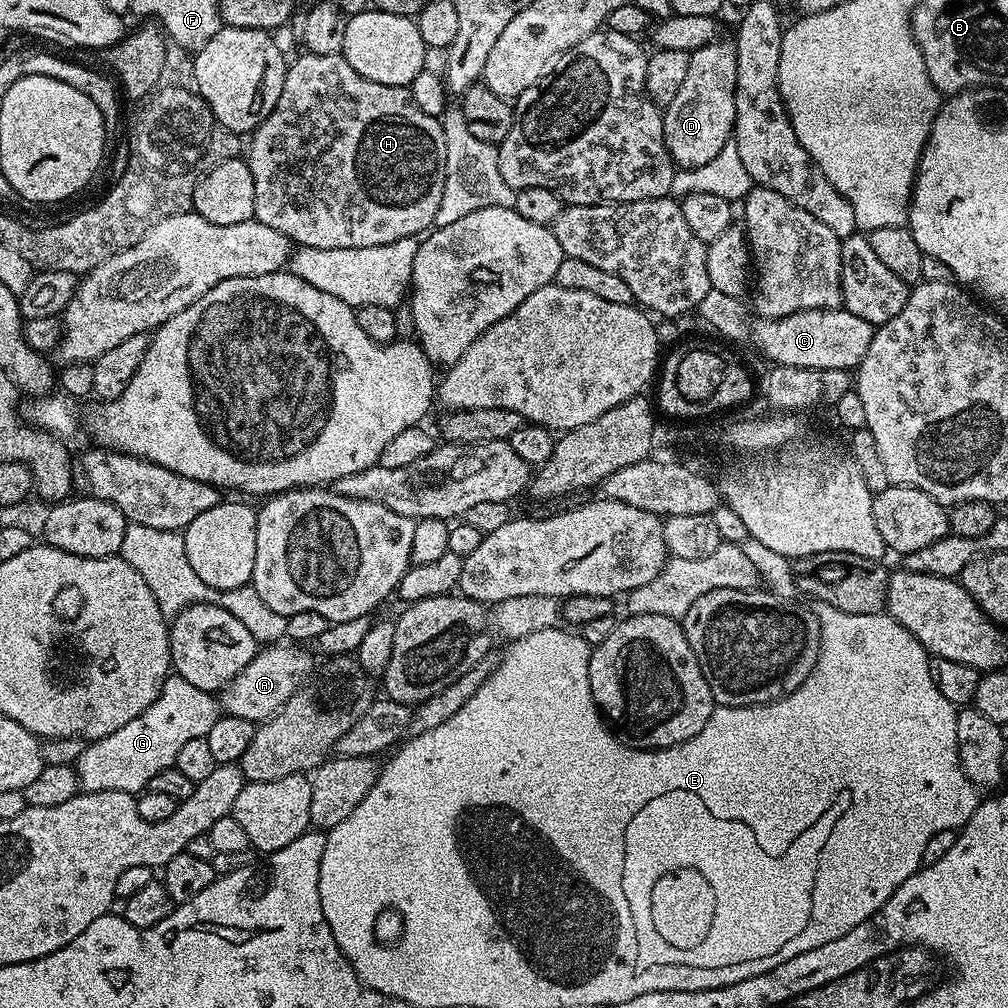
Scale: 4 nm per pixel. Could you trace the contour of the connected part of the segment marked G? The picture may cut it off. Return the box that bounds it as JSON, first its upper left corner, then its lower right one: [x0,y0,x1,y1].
[74,674,222,794]

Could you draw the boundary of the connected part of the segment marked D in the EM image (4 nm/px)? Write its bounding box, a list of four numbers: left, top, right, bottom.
[664,38,738,168]

